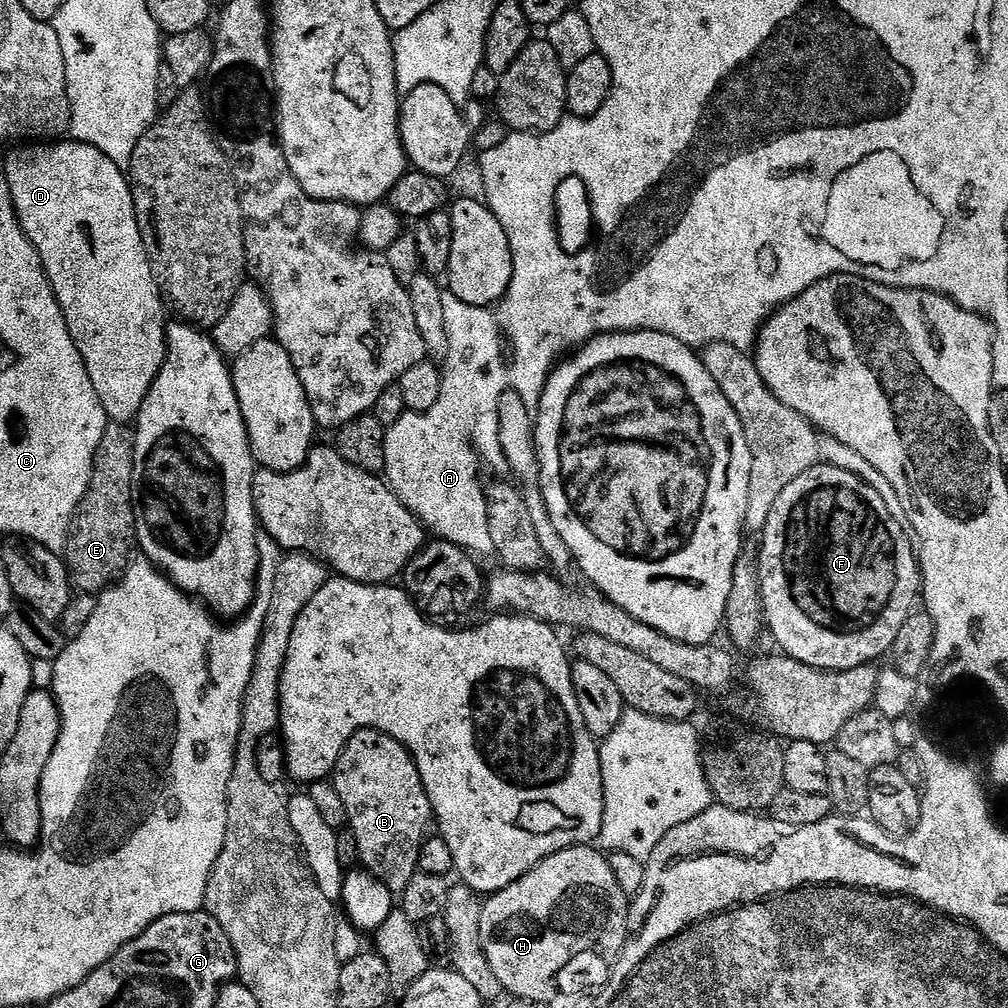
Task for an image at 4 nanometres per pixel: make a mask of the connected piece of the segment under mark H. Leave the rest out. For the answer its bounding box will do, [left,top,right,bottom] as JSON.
[480,846,630,1006]

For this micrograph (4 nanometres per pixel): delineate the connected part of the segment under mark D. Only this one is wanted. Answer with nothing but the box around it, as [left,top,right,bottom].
[2,138,166,424]

